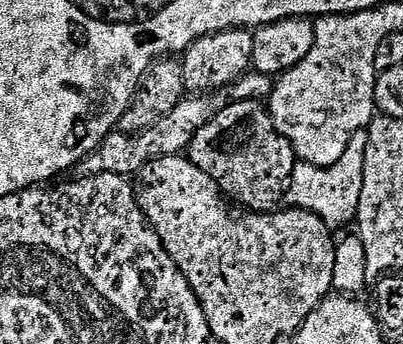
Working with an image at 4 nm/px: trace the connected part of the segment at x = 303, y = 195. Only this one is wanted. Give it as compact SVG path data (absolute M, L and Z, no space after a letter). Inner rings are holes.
M366 133L353 136L353 140L349 140L349 148L345 148L345 156L341 156L341 160L332 166L314 166L308 162L296 161L289 195L290 205L297 210L313 212L332 228L347 226L350 222L352 225L359 217L361 184L365 180L366 143Z

